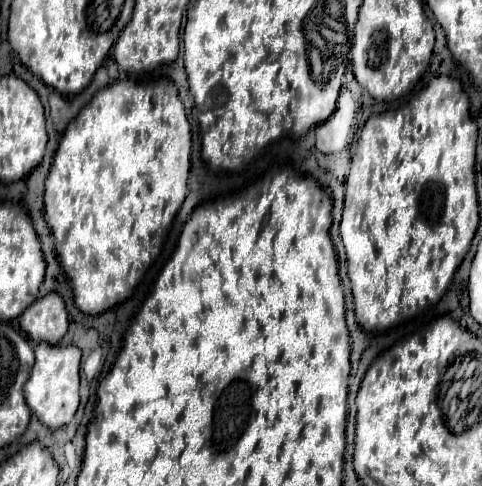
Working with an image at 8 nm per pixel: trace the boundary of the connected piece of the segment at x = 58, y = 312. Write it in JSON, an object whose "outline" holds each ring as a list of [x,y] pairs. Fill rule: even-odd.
{"outline":[[[58,292],[46,294],[20,316],[20,328],[28,334],[32,344],[58,344],[64,338],[68,324],[68,312]]]}

